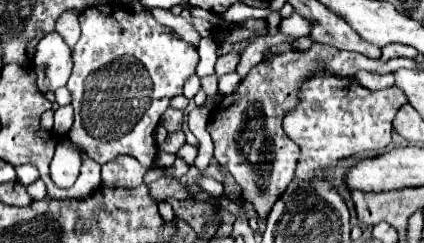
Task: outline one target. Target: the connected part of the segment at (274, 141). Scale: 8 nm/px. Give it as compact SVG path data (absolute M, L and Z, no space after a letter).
M314 44L310 50L300 54L276 54L268 62L254 66L248 76L242 78L238 90L224 96L216 112L210 116L208 132L214 140L214 158L234 176L236 182L240 182L240 186L244 186L244 190L248 190L248 194L252 194L248 200L260 216L266 216L278 196L286 190L300 156L298 144L282 130L282 120L300 104L300 86L306 84L312 74L322 70L338 78L352 78L358 70L376 72L376 60L358 52L336 50L326 44Z

